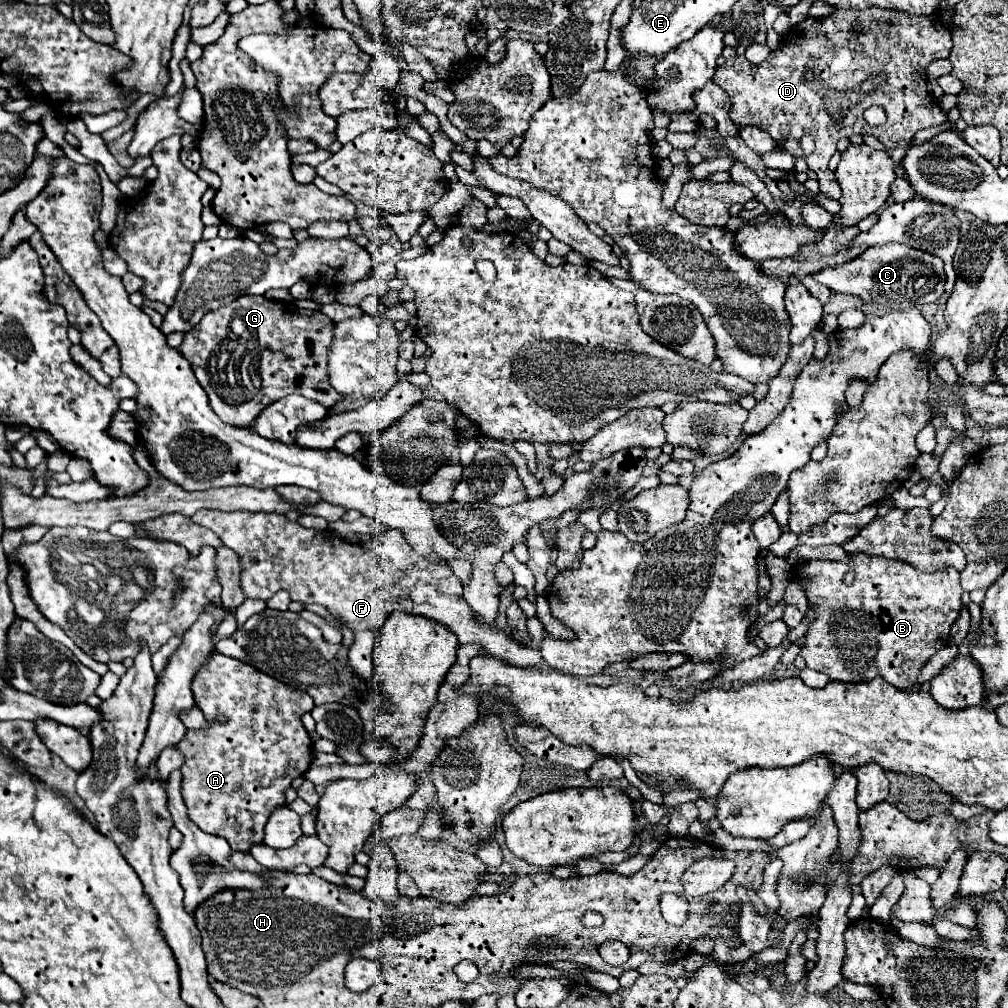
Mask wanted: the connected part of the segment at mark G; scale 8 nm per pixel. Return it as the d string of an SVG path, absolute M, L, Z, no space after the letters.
M240 296L232 304L204 314L200 324L184 334L184 342L178 352L192 364L194 376L210 398L214 414L230 426L250 428L258 414L288 394L306 396L324 408L334 408L342 396L334 392L326 376L326 356L332 344L334 328L332 320L320 310L306 310L306 314L292 302L274 302L264 296Z

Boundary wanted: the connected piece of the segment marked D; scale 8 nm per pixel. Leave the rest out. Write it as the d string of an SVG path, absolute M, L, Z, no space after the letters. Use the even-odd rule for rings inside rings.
M870 8L870 10L864 10L864 12L858 12L858 10L836 10L836 12L830 14L828 18L806 18L806 20L802 20L802 22L798 22L796 26L792 26L792 28L786 32L786 36L782 38L780 48L774 50L774 52L770 52L770 56L768 56L764 62L760 62L758 66L752 66L744 56L736 56L736 58L726 60L724 66L716 68L712 80L714 80L718 86L722 86L722 88L730 94L730 98L732 98L732 106L730 106L730 112L728 112L728 114L730 114L730 120L736 124L736 128L742 128L742 126L756 126L756 128L768 132L768 134L772 136L772 140L774 140L780 148L784 148L786 152L790 152L794 158L806 158L808 168L810 168L812 172L816 172L816 176L818 176L820 192L826 194L828 198L838 200L838 198L840 198L840 186L838 186L834 174L828 170L828 160L834 156L836 144L838 144L840 138L850 138L852 134L860 134L860 136L868 136L868 134L870 134L870 136L876 136L886 148L898 148L898 146L908 146L910 140L912 140L912 136L914 136L918 130L924 130L924 128L930 128L930 126L938 126L938 124L946 124L948 130L960 134L958 128L956 128L956 124L948 120L948 114L940 108L940 104L938 104L938 102L928 94L928 90L926 90L926 80L928 80L926 70L928 70L928 66L930 66L934 60L948 58L948 56L950 56L950 50L952 50L952 36L950 36L950 30L946 28L946 24L942 22L942 18L940 18L938 14L926 18L926 16L906 16L904 12L888 12L888 10L880 10L880 8ZM856 26L862 26L862 30L856 32ZM874 104L876 104L876 106L882 106L884 112L886 112L886 116L888 116L888 120L886 120L882 126L868 126L868 122L864 120L864 110L870 108L870 106L874 106ZM802 134L810 134L810 136L814 138L814 142L816 142L816 150L814 150L812 154L808 154L808 156L804 156L804 152L798 148L798 138L800 138Z

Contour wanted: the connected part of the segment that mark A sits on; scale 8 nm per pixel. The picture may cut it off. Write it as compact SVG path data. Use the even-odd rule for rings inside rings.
M216 654L198 670L198 676L192 680L192 692L196 706L204 712L208 728L188 730L186 740L178 744L186 762L180 768L184 782L182 794L188 806L188 818L204 832L222 836L230 842L234 852L250 854L254 844L262 844L264 826L274 812L274 808L286 806L284 790L290 782L304 774L312 760L312 740L302 726L302 714L314 708L314 700L306 692L290 692L282 682L274 680L268 674L258 672L246 662L232 660L228 656ZM218 714L228 716L226 724L218 724L214 718Z

